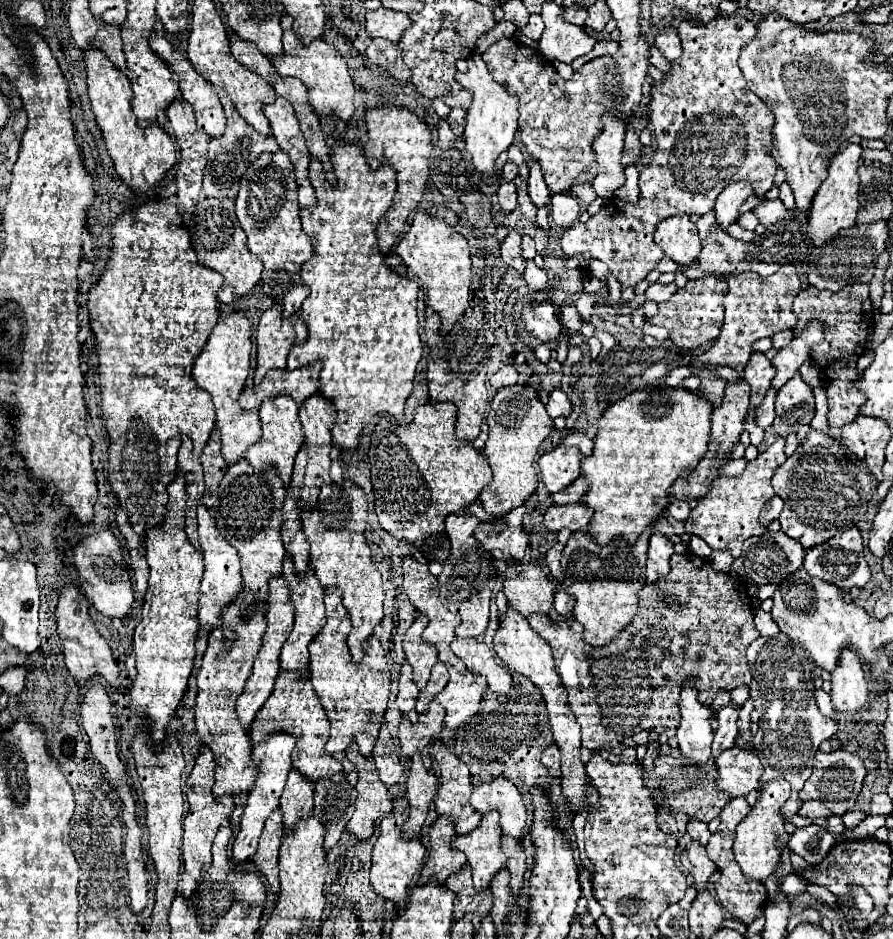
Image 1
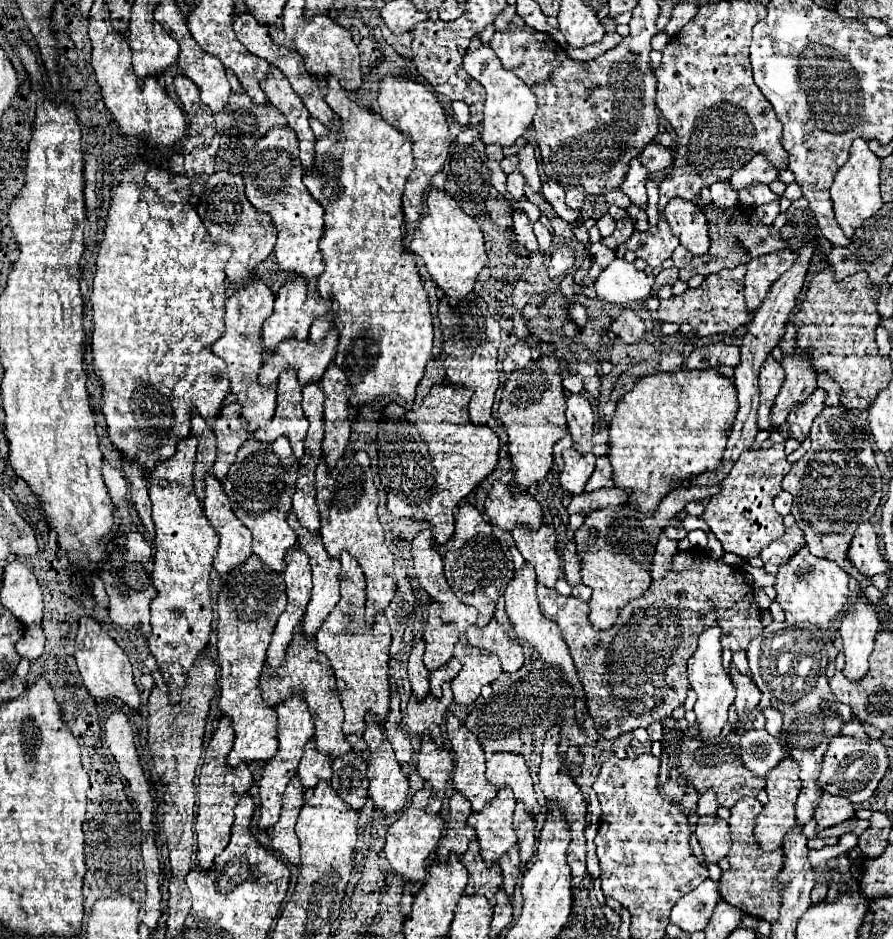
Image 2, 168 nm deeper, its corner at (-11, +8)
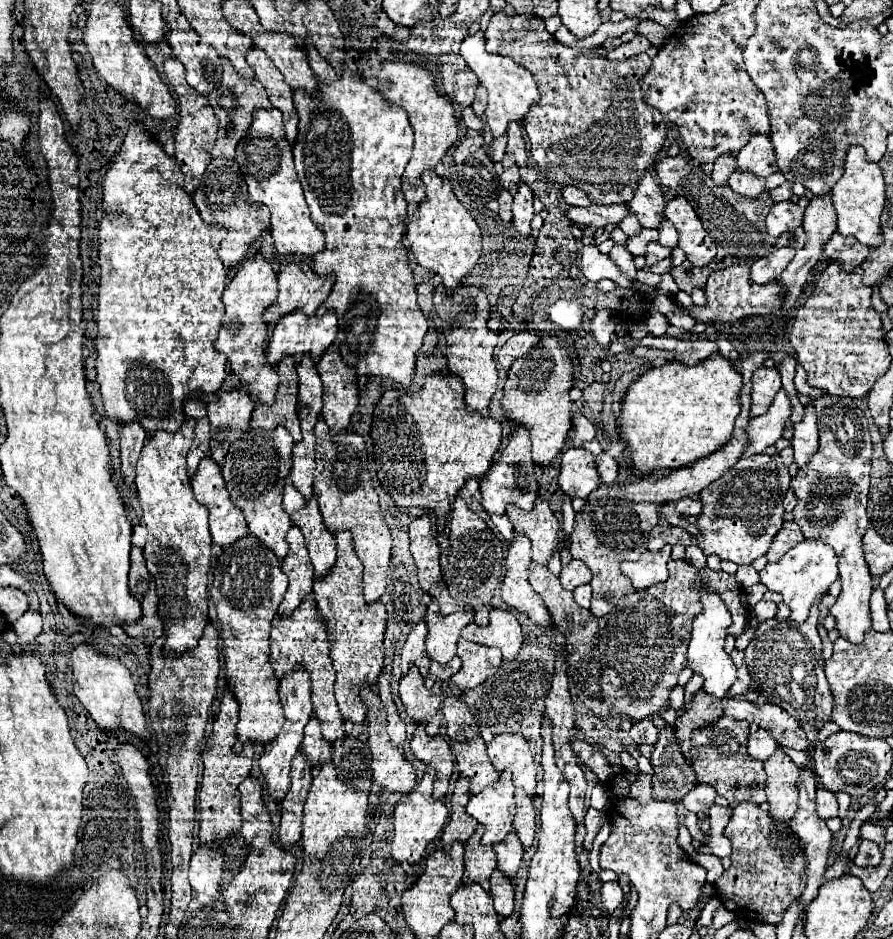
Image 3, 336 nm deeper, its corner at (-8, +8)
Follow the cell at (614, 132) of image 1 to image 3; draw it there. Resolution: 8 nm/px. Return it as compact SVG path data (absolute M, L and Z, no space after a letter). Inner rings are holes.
M649 172L641 178L639 188L635 190L633 200L629 202L629 208L639 218L643 228L655 228L655 230L661 228L665 216L665 200L661 186L653 180Z

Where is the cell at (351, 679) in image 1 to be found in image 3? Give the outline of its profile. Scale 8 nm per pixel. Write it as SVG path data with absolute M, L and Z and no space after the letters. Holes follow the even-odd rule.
M341 530L335 534L337 540L337 562L325 578L315 578L313 594L317 596L319 612L325 616L329 628L329 644L331 644L331 660L337 672L335 682L335 698L341 708L345 720L361 724L365 718L365 702L359 696L361 684L373 684L381 674L383 666L383 632L386 630L387 611L377 600L367 604L363 598L363 564L355 554L353 536L349 530Z

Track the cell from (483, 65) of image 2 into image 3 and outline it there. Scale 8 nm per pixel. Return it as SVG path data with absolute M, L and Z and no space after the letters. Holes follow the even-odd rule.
M483 32L469 34L461 42L461 56L465 58L467 66L475 72L479 82L489 92L489 104L487 104L487 110L485 110L485 118L487 118L487 124L491 128L491 134L495 138L499 138L501 134L505 134L509 122L521 122L523 116L529 112L529 106L537 102L537 98L539 98L537 82L535 82L533 74L527 68L523 68L521 64L515 64L513 60L509 60L501 54L489 54L485 50Z

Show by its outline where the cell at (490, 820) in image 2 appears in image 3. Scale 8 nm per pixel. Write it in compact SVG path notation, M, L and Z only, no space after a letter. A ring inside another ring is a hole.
M509 770L501 772L499 780L493 786L483 788L479 794L473 794L467 812L485 826L483 844L493 846L513 830L515 800L513 800L513 782Z

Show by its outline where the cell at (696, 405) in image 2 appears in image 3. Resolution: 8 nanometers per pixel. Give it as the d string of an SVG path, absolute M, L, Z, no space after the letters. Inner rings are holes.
M719 352L695 366L671 360L669 364L651 368L631 384L621 410L621 436L631 448L635 470L645 476L663 476L725 446L733 434L733 422L741 412L739 394L741 374Z

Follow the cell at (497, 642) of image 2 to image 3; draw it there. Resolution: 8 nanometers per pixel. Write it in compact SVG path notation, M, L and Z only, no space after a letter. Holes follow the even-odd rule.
M501 608L491 610L491 620L487 626L477 626L475 622L465 626L461 636L475 644L495 646L503 652L503 660L513 660L521 648L523 634L517 618Z

